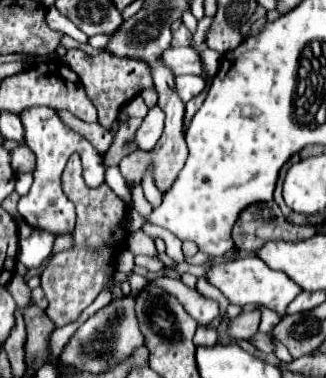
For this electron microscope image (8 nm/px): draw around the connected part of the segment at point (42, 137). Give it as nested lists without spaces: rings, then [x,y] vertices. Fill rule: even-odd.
[[[37,106],[27,108],[21,112],[21,122],[25,128],[25,144],[35,152],[37,164],[33,170],[33,186],[27,196],[19,200],[19,214],[23,220],[39,230],[51,232],[51,234],[71,234],[75,228],[75,206],[67,200],[67,196],[61,190],[61,172],[69,160],[71,154],[79,154],[83,162],[83,178],[87,186],[95,188],[105,182],[103,178],[103,158],[101,154],[77,132],[73,132],[69,126],[65,126],[53,108]]]

